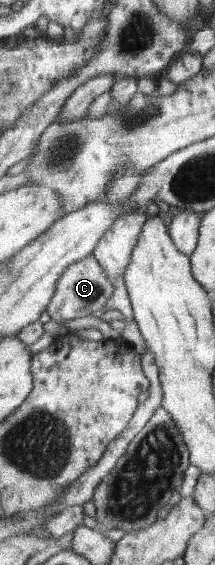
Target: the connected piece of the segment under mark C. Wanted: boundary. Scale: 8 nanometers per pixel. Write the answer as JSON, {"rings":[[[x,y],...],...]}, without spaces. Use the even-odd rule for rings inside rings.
{"rings":[[[92,254],[86,260],[82,260],[78,264],[74,263],[62,273],[55,295],[49,304],[48,313],[52,320],[63,326],[66,320],[84,318],[100,309],[105,310],[109,307],[112,296],[114,296],[114,280],[109,277],[104,267]]]}

